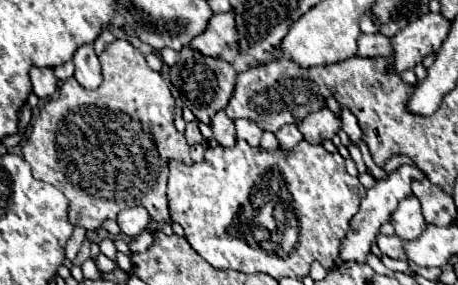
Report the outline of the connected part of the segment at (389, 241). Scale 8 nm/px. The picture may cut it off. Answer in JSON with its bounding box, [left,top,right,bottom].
[377,235,405,261]

